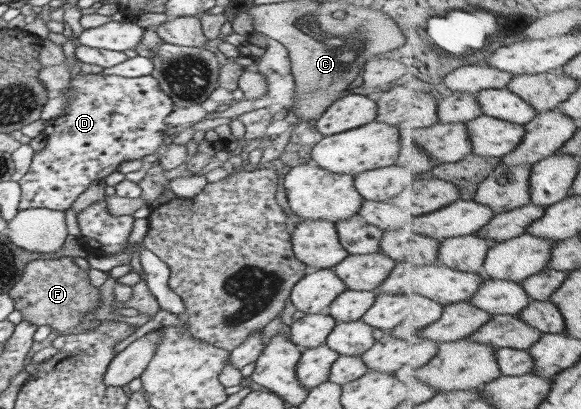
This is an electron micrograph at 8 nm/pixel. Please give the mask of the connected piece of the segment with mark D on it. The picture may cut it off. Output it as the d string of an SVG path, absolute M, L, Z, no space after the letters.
M78 72L69 80L63 93L69 100L63 112L57 117L45 120L43 133L44 145L33 153L27 173L17 181L21 196L17 210L30 208L48 208L64 211L72 201L81 196L94 182L117 172L117 167L124 161L141 160L152 155L169 140L165 117L175 109L171 98L165 95L159 84L150 75L141 77L119 77L119 75L101 75Z

